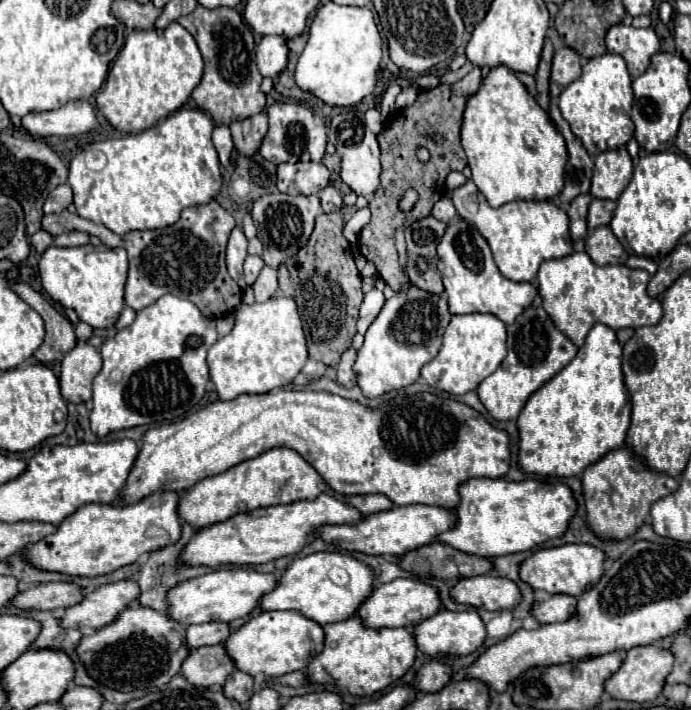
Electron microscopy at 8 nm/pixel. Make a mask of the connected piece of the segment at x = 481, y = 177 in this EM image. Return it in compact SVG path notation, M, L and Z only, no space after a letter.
M506 65L492 67L482 79L480 89L468 97L460 125L460 137L472 169L472 181L492 207L500 207L516 199L554 199L562 191L564 165L568 161L564 137L554 127L548 113L528 93L524 83Z

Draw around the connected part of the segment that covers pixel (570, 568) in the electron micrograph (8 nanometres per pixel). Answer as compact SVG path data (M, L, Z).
M560 545L550 549L538 549L522 563L522 581L526 581L534 591L566 593L578 597L586 587L594 585L604 571L604 553L592 545Z

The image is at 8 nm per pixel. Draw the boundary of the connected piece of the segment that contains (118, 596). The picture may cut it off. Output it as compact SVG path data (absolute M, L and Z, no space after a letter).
M124 579L108 585L100 585L98 589L84 595L78 605L66 609L60 619L60 627L64 629L100 629L116 619L116 615L138 597L136 581Z

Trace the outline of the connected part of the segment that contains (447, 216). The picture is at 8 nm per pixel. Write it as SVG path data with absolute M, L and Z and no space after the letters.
M442 197L440 201L436 201L436 205L432 209L432 215L442 223L450 223L456 217L456 209L454 209L450 197Z

